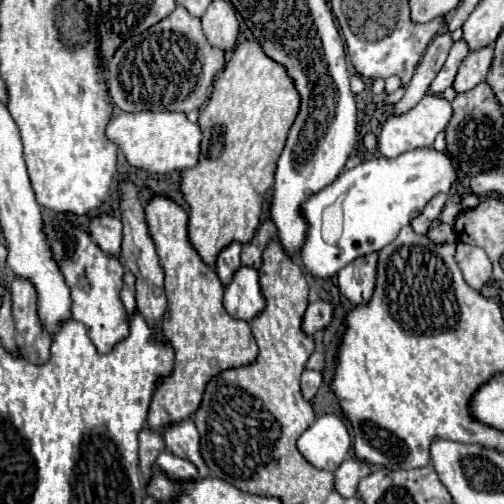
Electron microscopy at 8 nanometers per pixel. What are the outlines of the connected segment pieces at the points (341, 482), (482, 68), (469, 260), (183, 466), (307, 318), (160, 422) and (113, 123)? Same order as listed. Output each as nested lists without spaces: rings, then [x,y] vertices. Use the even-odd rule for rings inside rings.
[[[358,458],[344,460],[334,472],[334,488],[342,496],[356,496],[358,482],[370,474],[370,466]]]
[[[492,46],[470,52],[464,58],[464,62],[462,62],[460,70],[458,70],[458,76],[454,80],[454,90],[456,92],[468,92],[476,84],[484,82],[486,74],[488,74],[488,68],[492,64],[492,58],[494,58],[494,48]]]
[[[460,242],[458,250],[456,250],[456,262],[458,262],[458,266],[464,274],[464,280],[470,288],[482,290],[490,282],[492,264],[482,248]]]
[[[164,450],[158,460],[156,466],[160,466],[170,478],[174,480],[190,480],[190,478],[198,478],[198,468],[194,468],[194,464],[190,464],[190,460],[182,460],[180,456],[174,456],[172,452]]]
[[[324,300],[312,302],[306,308],[306,314],[302,318],[302,332],[306,336],[312,336],[316,330],[322,330],[324,326],[328,326],[332,320],[332,306]]]
[[[154,196],[146,204],[146,220],[164,268],[164,290],[168,308],[162,316],[164,338],[172,344],[176,360],[170,376],[158,380],[148,414],[148,426],[162,430],[170,422],[190,418],[202,400],[206,382],[226,368],[254,362],[258,354],[256,340],[248,322],[232,318],[222,308],[222,282],[208,266],[188,238],[188,212],[168,196]]]
[[[122,112],[114,116],[106,128],[106,136],[116,142],[126,160],[142,170],[154,174],[168,174],[176,170],[186,170],[198,164],[202,132],[196,122],[190,122],[184,112]]]

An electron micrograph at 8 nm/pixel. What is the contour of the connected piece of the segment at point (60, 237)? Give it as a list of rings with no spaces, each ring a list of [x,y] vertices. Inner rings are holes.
[[[64,222],[56,226],[48,234],[48,244],[52,250],[54,260],[62,268],[64,280],[68,284],[70,298],[72,298],[72,318],[82,322],[88,330],[98,352],[108,352],[116,342],[128,336],[126,324],[126,310],[120,302],[120,288],[122,288],[122,274],[124,266],[118,256],[106,256],[98,244],[94,244],[92,236],[76,222]]]

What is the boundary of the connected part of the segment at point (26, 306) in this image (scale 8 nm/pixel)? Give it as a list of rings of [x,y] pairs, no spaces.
[[[20,276],[10,280],[10,292],[18,344],[22,344],[30,362],[42,364],[48,360],[50,336],[38,316],[38,292],[34,292],[34,284],[30,284],[30,280],[22,280]]]

